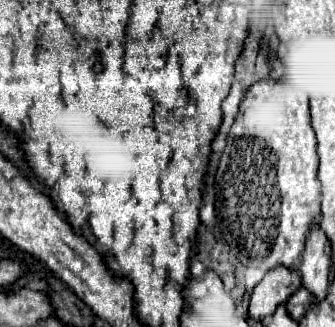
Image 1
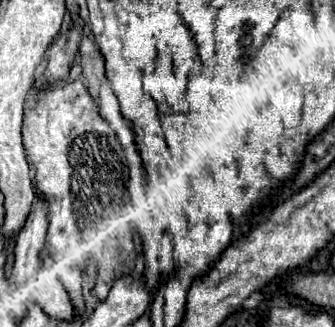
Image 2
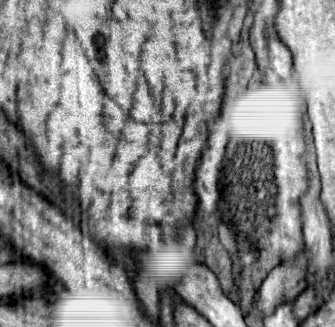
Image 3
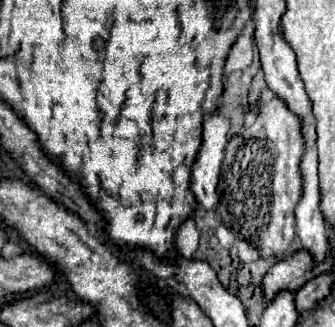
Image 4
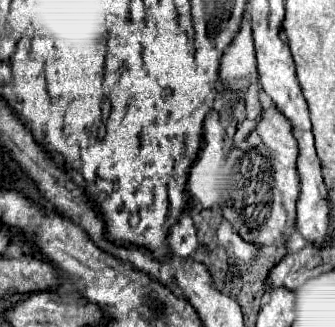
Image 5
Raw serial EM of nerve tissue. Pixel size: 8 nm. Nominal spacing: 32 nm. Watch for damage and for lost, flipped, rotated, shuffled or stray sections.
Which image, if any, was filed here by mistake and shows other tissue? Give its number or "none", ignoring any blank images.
none

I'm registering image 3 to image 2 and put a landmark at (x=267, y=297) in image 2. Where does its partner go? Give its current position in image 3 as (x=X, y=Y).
(x=50, y=289)

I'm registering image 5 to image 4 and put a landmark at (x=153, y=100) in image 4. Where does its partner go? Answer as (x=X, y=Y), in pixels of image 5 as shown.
(x=159, y=96)

